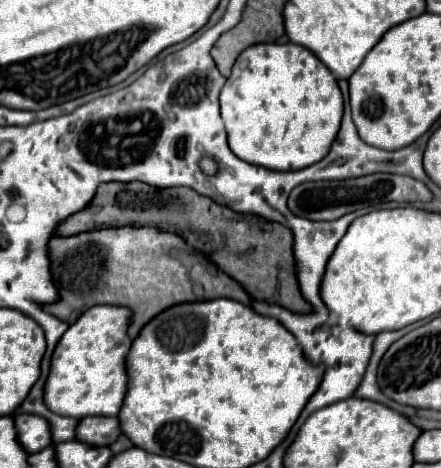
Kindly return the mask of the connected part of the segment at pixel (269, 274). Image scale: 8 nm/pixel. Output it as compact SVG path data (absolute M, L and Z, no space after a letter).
M102 183L88 207L58 225L56 235L68 237L100 227L168 227L186 239L188 245L206 253L218 267L234 277L248 293L262 303L280 305L294 313L312 313L312 305L302 297L296 279L296 261L292 251L292 231L280 223L266 221L260 215L236 213L230 207L214 203L188 187L158 189L146 183Z

